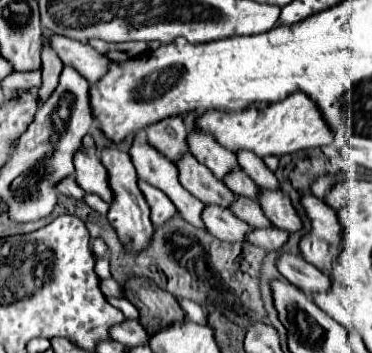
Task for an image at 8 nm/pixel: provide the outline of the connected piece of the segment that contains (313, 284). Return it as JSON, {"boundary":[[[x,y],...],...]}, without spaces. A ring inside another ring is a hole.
{"boundary":[[[293,253],[279,255],[277,269],[289,283],[299,287],[307,295],[313,295],[317,291],[327,291],[329,287],[329,277],[321,273],[317,267],[309,265],[301,255]]]}

